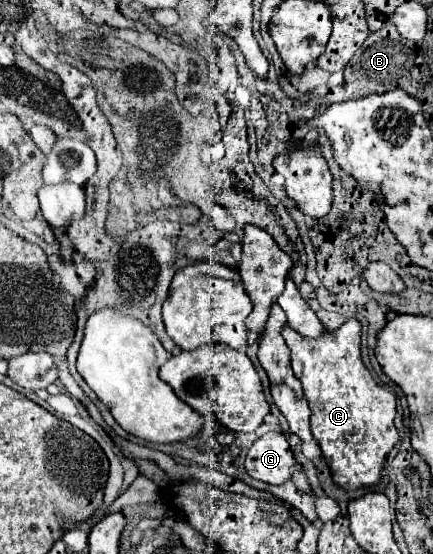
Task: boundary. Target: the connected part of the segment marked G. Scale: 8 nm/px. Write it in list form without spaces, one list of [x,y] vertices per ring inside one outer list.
[[[267,432],[249,448],[245,470],[255,480],[279,486],[291,478],[293,462],[295,458],[287,438],[281,432]]]

